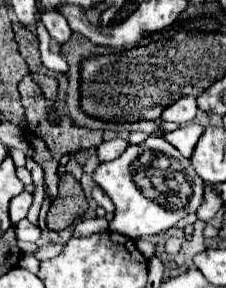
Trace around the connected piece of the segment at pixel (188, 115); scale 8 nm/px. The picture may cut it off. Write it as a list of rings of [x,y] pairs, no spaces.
[[[183,97],[177,99],[171,107],[167,107],[161,115],[161,121],[171,121],[171,123],[191,123],[195,119],[197,113],[197,101],[191,97]]]

